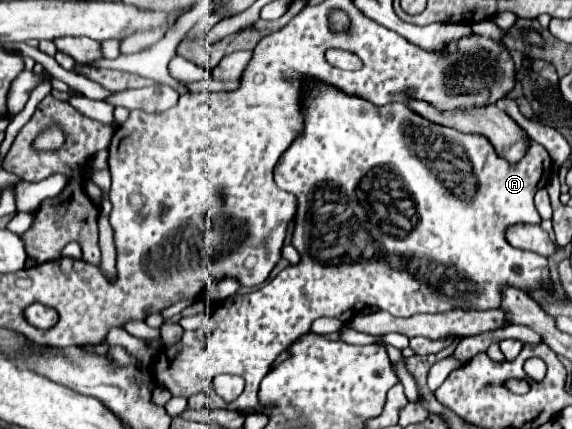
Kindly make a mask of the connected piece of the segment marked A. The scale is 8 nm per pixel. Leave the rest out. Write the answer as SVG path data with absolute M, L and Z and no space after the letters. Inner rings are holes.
M306 83L306 97L308 103L304 105L304 117L306 117L306 129L304 133L290 145L288 151L284 151L284 155L280 157L276 169L274 169L274 181L280 189L284 191L296 191L298 197L298 213L296 213L296 227L294 227L294 235L292 235L292 245L300 251L302 261L298 265L290 265L288 269L280 271L270 283L266 283L262 289L246 293L246 295L234 295L226 301L222 301L220 305L216 305L214 313L212 313L212 323L214 329L208 335L208 339L204 341L204 337L198 337L202 341L196 341L194 345L190 345L186 341L186 335L182 337L182 341L178 343L180 351L184 351L184 355L190 355L190 349L198 349L204 343L204 353L196 355L196 361L188 363L188 381L182 381L182 385L168 385L168 377L170 379L178 379L178 375L174 375L168 367L166 373L162 373L162 353L156 357L152 371L154 371L154 379L160 387L168 389L172 395L182 395L182 397L190 397L198 391L206 391L208 401L212 403L212 409L230 409L230 411L242 411L242 409L258 409L258 385L262 381L262 377L270 371L270 365L274 363L274 359L288 349L288 345L296 339L296 335L304 335L306 331L310 331L310 325L314 319L318 317L346 317L348 313L356 313L362 311L364 307L378 307L382 311L388 311L394 317L412 317L416 313L444 313L444 311L452 311L452 309L498 309L500 307L500 289L506 285L518 287L518 289L536 289L542 287L544 283L548 283L548 261L542 255L536 255L532 251L522 251L522 249L514 249L506 243L504 231L508 225L512 223L540 223L540 215L534 207L534 195L540 189L540 185L546 185L546 175L548 169L552 165L548 151L530 139L526 155L518 161L518 163L508 163L504 157L498 157L498 153L494 151L492 143L488 141L488 137L480 135L480 133L460 133L456 129L450 127L442 127L436 125L432 121L426 121L424 117L416 115L414 111L410 111L406 105L402 103L392 103L390 107L374 107L372 103L366 103L358 97L346 95L334 87L326 87L320 83ZM326 203L338 203L338 209L322 209ZM220 373L230 373L230 375L240 375L244 377L246 385L242 395L232 401L226 403L222 401L216 393L214 393L214 385L212 379Z

